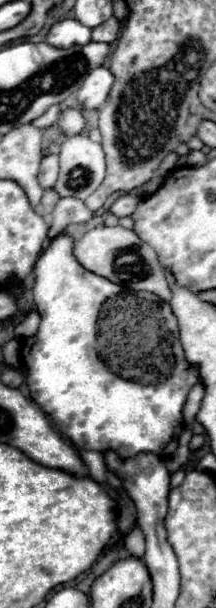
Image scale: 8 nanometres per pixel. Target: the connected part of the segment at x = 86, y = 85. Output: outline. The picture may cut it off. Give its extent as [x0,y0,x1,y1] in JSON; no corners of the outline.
[79,66,115,108]

